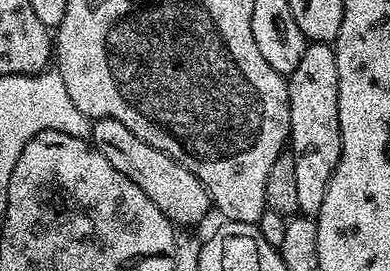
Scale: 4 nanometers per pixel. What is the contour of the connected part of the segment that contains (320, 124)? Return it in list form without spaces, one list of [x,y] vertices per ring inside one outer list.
[[[308,43],[297,70],[287,80],[291,134],[289,151],[297,162],[297,206],[302,215],[318,217],[325,190],[341,158],[341,122],[339,121],[339,79],[337,58],[331,44]]]

